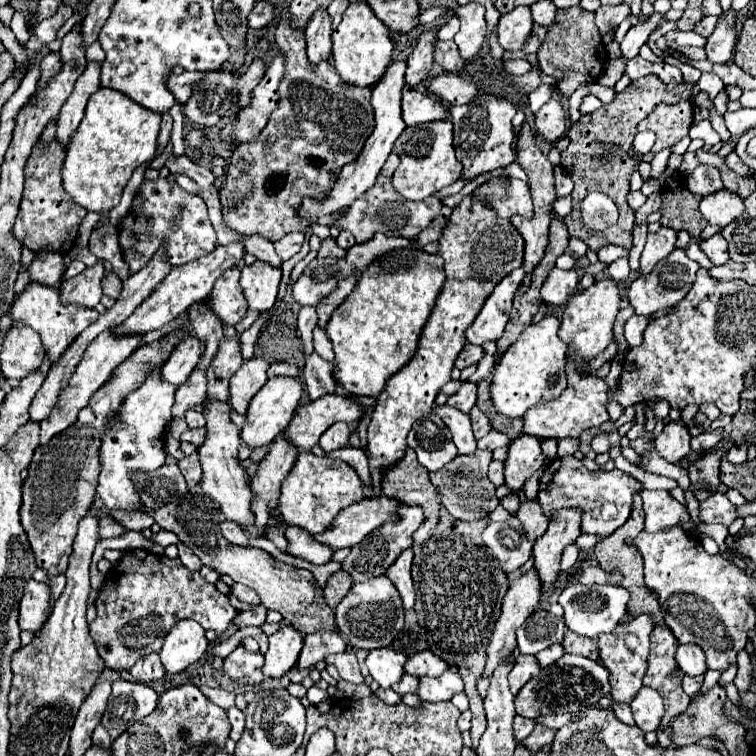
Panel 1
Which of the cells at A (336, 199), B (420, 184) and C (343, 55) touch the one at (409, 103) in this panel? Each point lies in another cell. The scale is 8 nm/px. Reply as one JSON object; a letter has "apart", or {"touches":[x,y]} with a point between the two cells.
{"A":{"touches":[401,108]},"B":{"touches":[428,121]},"C":"apart"}

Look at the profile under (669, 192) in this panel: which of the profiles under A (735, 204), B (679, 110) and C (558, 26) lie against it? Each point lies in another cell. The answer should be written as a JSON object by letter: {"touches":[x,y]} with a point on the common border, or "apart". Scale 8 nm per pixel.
{"A":{"touches":[701,212]},"B":"apart","C":"apart"}

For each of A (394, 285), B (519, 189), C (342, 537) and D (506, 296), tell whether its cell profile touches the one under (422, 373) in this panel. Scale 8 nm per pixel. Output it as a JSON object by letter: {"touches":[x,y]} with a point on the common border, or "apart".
{"A":{"touches":[423,324]},"B":{"touches":[490,206]},"C":{"touches":[373,497]},"D":{"touches":[485,300]}}

